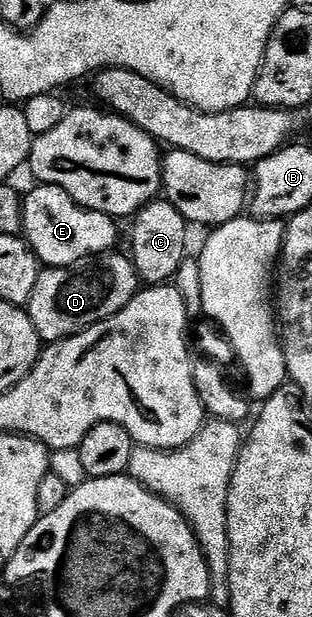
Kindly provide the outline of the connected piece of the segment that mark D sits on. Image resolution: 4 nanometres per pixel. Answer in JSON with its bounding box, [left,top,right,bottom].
[27,251,139,342]

